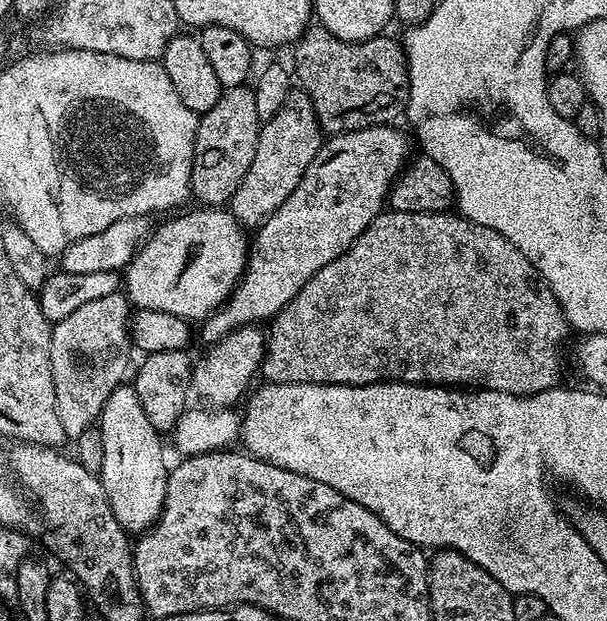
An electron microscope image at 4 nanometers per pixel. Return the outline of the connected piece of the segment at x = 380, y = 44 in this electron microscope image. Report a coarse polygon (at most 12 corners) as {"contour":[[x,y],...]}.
{"contour":[[322,25],[293,73],[323,135],[395,121],[410,73],[403,43],[345,42]]}

